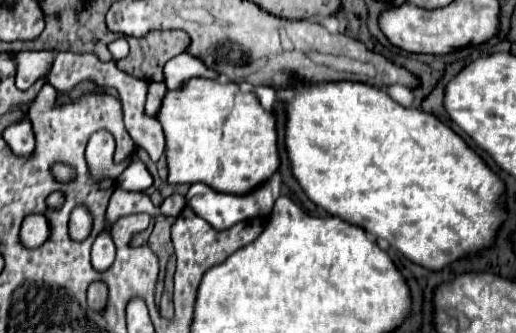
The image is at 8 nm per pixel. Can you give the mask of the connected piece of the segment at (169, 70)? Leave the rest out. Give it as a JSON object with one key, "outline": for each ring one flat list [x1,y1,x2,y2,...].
{"outline":[[178,54,172,60,168,60,164,66,164,84,168,90,176,90,182,86,182,82,196,76,216,78,212,70,204,68,202,60,196,60,194,56,188,56,188,54]]}

